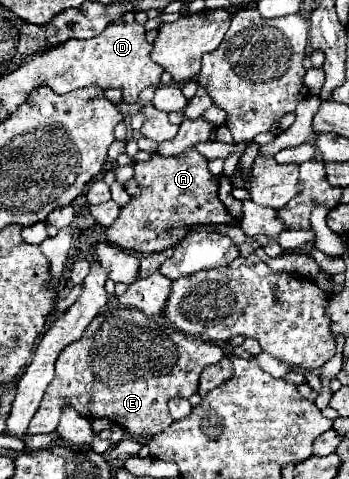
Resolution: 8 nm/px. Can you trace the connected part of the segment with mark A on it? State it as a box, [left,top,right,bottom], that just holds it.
[105,149,237,255]

